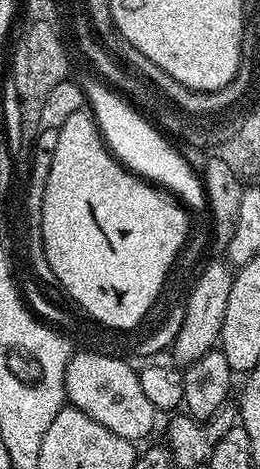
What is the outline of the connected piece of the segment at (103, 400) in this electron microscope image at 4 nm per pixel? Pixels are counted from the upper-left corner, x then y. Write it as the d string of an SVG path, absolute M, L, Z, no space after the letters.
M78 352L78 361L70 359L66 365L66 396L69 405L104 424L108 432L116 432L116 436L124 436L130 442L137 443L138 438L146 438L154 430L154 405L140 389L138 370L124 360L113 362L107 357L85 357Z

